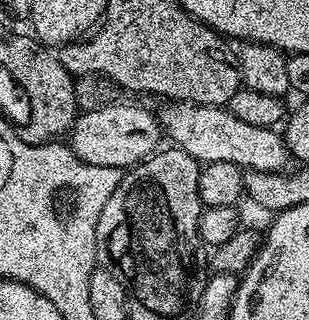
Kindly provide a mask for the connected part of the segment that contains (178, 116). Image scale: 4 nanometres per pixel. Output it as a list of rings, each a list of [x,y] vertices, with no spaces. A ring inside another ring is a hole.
[[[176,103],[171,106],[161,124],[171,135],[170,143],[185,150],[194,160],[203,164],[213,162],[233,162],[238,168],[252,172],[283,172],[289,161],[287,142],[275,128],[249,126],[241,122],[226,107]]]

